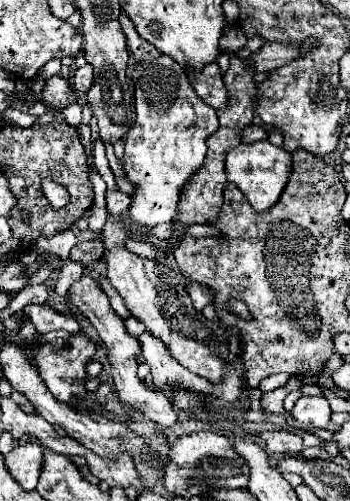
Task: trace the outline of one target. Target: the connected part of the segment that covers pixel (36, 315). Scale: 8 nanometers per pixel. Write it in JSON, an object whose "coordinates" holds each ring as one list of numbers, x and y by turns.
{"coordinates":[[26,305,24,311,32,319,36,331,40,335,46,335,48,331,54,331,54,329,64,329,68,333,80,331,80,325,78,325,78,321,72,315,54,311,48,305]]}

